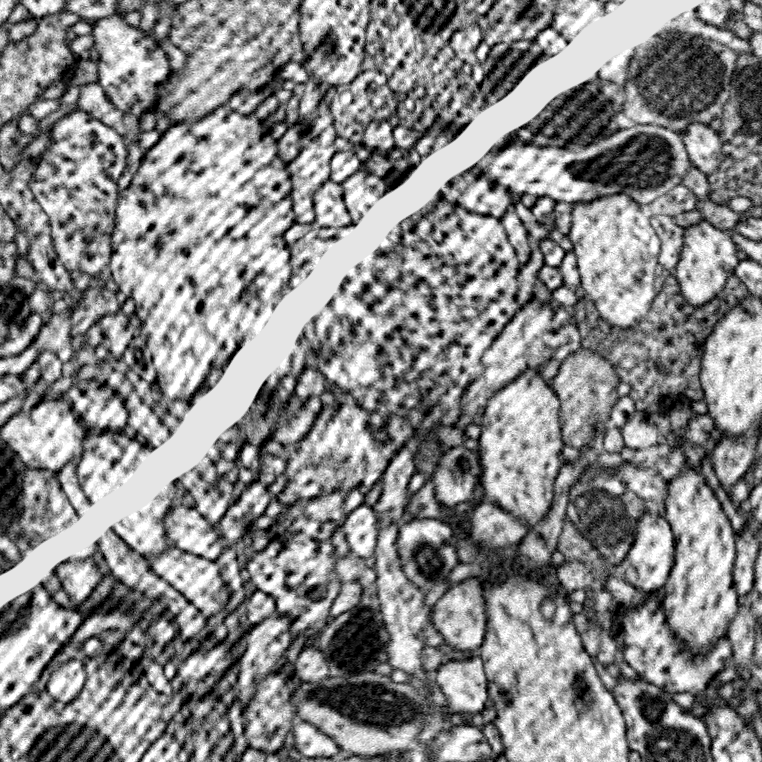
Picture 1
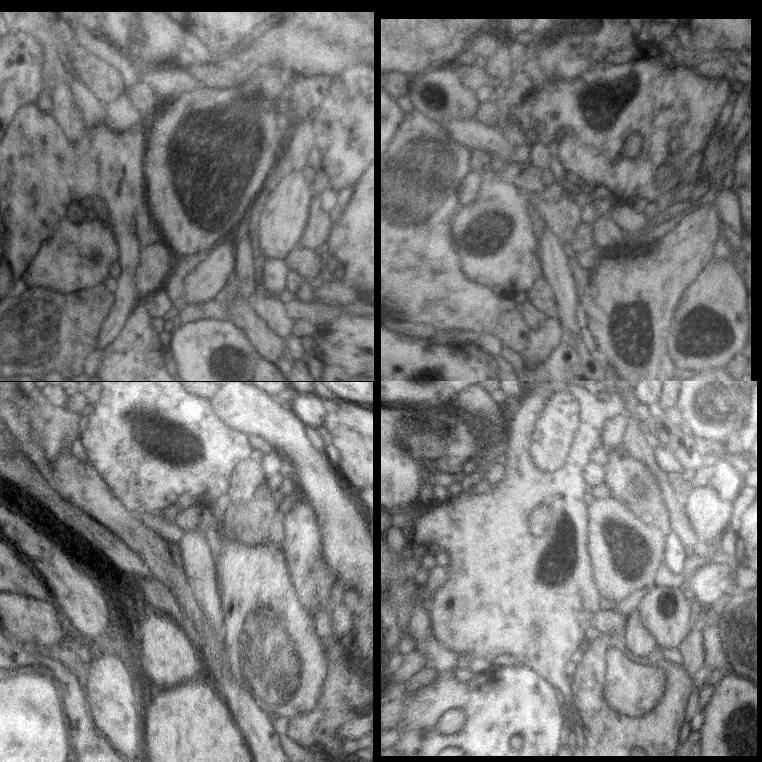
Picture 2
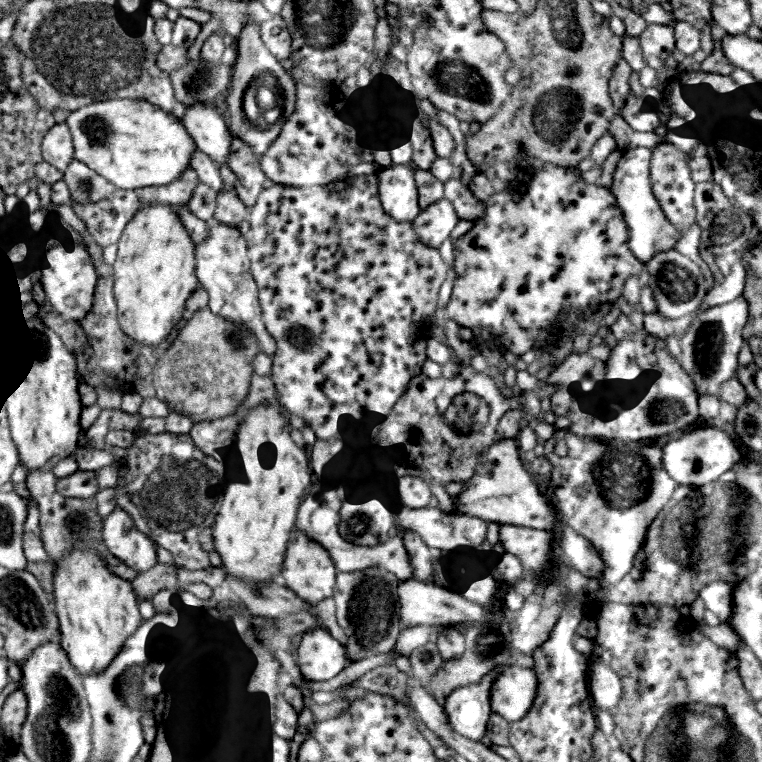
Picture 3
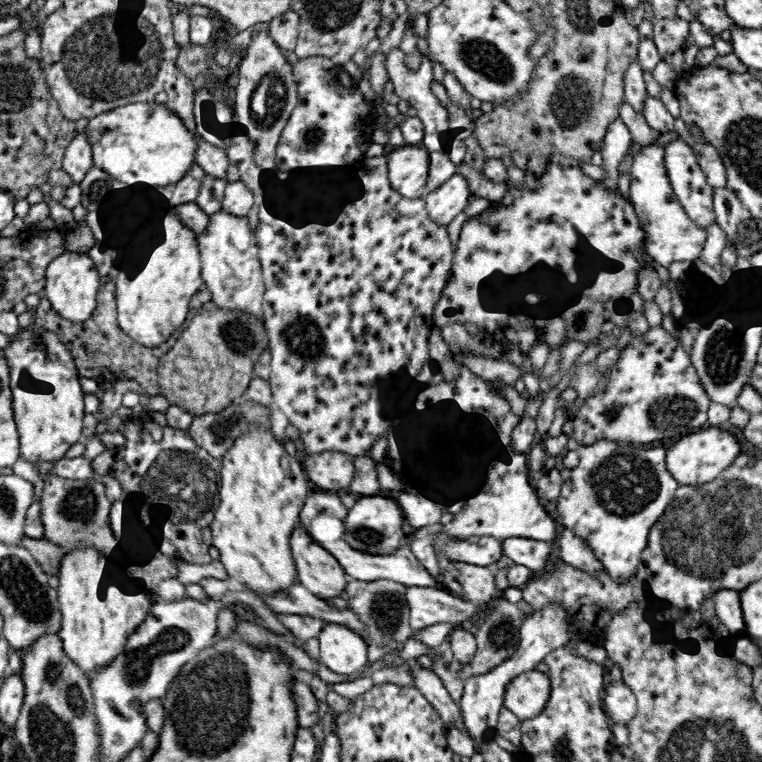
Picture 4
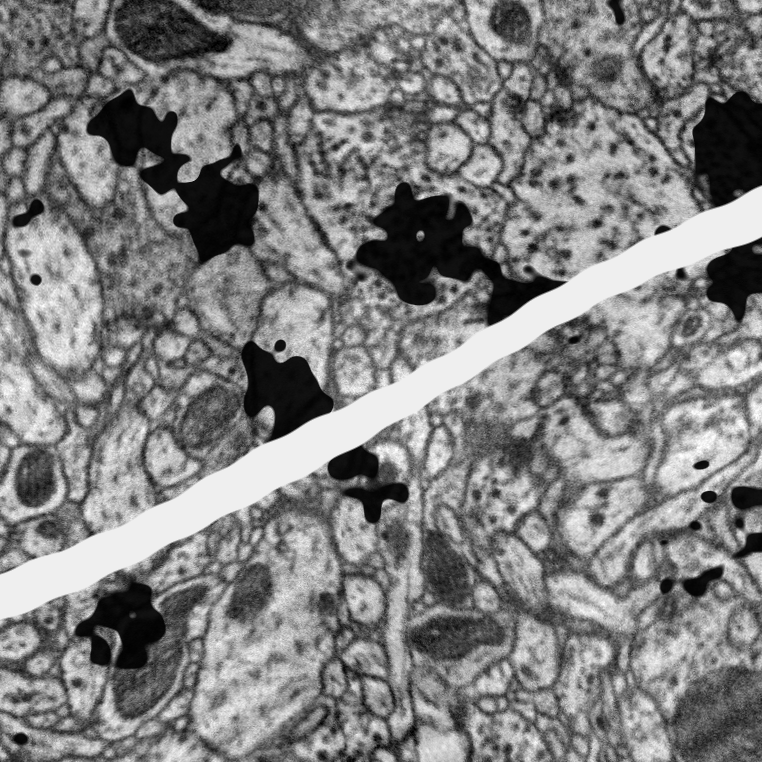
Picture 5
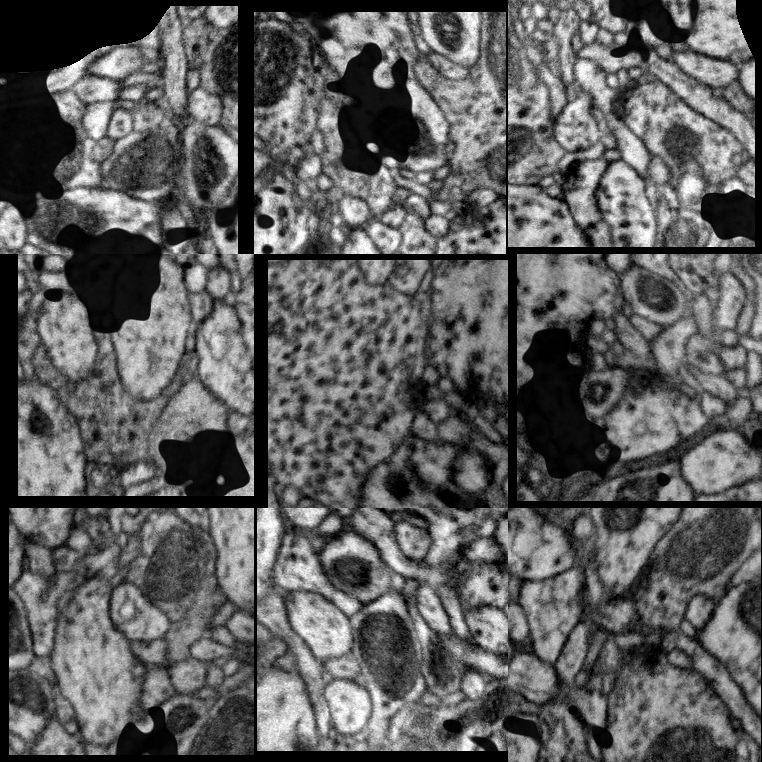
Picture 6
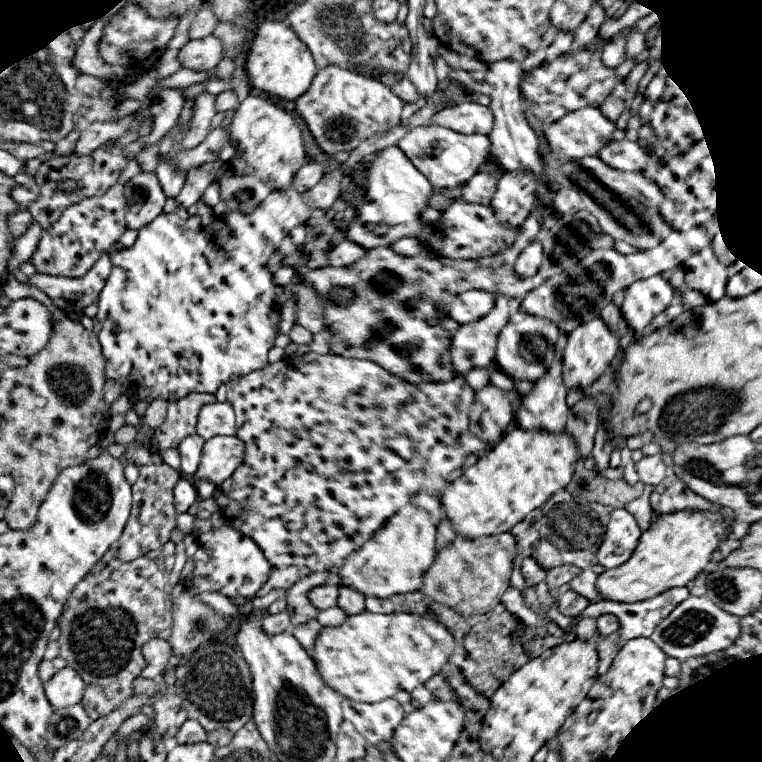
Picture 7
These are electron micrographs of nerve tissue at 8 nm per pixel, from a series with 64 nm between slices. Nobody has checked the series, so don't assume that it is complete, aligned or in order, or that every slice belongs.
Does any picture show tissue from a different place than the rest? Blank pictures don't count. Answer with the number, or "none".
2

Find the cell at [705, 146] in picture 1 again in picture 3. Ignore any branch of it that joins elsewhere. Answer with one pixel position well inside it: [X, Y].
[58, 146]

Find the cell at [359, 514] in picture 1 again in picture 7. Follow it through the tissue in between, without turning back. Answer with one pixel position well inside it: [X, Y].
[469, 305]

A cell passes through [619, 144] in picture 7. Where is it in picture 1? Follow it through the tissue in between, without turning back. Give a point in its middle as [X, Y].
[309, 742]

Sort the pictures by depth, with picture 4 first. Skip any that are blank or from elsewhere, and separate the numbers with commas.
4, 3, 6, 7, 5, 1

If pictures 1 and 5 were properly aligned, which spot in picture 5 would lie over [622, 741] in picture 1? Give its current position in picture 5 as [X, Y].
[208, 629]

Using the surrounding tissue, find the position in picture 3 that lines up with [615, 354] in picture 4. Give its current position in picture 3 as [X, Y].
[602, 349]

